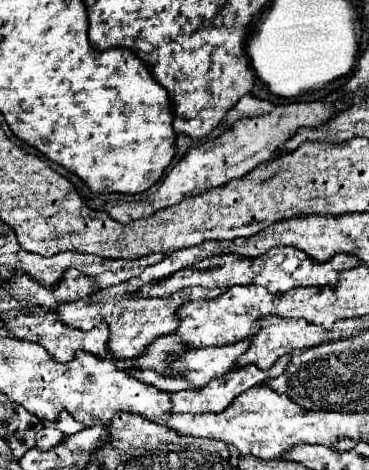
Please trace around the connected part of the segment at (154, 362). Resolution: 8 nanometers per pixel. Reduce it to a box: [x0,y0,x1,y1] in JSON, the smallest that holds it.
[124,334,186,374]

